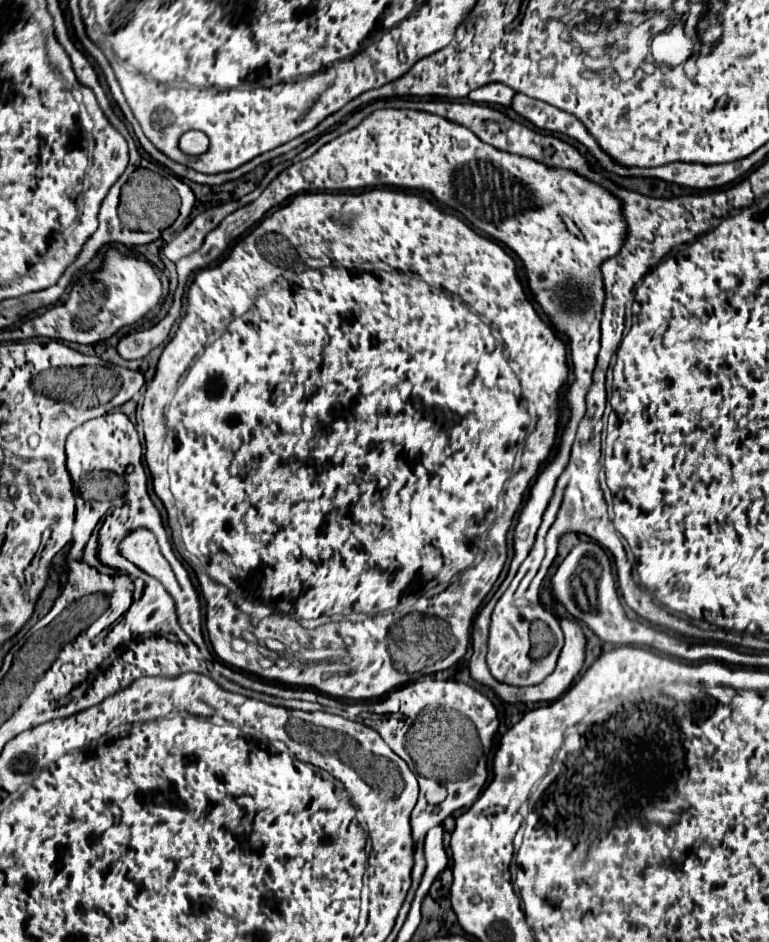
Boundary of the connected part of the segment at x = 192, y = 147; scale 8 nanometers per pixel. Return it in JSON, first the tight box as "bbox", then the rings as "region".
{"bbox":[179,130,209,154],"region":[[[189,130],[181,136],[179,140],[179,148],[185,152],[185,154],[203,154],[207,148],[209,148],[209,138],[203,134],[203,132],[197,132],[197,130]]]}

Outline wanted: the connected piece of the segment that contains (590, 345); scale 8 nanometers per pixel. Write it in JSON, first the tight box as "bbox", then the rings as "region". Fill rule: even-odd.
{"bbox":[117,110,627,590],"region":[[[377,110],[367,116],[357,128],[319,148],[311,158],[283,170],[255,202],[229,214],[215,230],[211,230],[197,252],[177,262],[179,286],[175,290],[175,302],[169,314],[147,332],[141,330],[125,336],[119,342],[117,350],[125,360],[135,360],[145,358],[155,346],[163,344],[171,332],[171,326],[180,317],[183,288],[189,274],[215,262],[229,246],[229,240],[243,236],[249,228],[261,222],[261,218],[271,208],[279,206],[299,192],[359,190],[375,186],[397,186],[403,190],[425,192],[429,190],[441,204],[461,212],[473,228],[483,230],[483,234],[489,234],[491,238],[511,248],[525,264],[529,288],[535,294],[535,300],[551,318],[553,326],[565,332],[565,336],[569,338],[575,382],[571,384],[565,400],[567,408],[571,410],[571,418],[565,426],[563,440],[555,458],[537,476],[529,500],[521,510],[513,534],[515,554],[509,564],[507,578],[501,584],[503,590],[533,548],[535,534],[541,526],[543,512],[553,496],[555,482],[569,462],[571,440],[575,440],[577,424],[585,414],[585,394],[591,386],[591,374],[599,352],[599,318],[605,300],[604,290],[601,290],[603,284],[599,266],[603,260],[615,256],[621,250],[627,236],[625,220],[621,214],[621,200],[603,190],[599,184],[593,184],[569,170],[549,170],[547,166],[531,158],[501,152],[481,142],[469,128],[463,128],[461,124],[455,124],[441,116],[417,110]],[[573,280],[591,290],[591,308],[597,316],[577,316],[577,302],[567,302],[563,298],[555,300],[557,288],[563,286],[565,290],[569,290],[573,288]]]}

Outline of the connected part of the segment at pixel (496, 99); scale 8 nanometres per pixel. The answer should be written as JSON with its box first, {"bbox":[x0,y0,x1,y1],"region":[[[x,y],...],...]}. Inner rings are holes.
{"bbox":[469,84,515,106],"region":[[[487,84],[469,94],[469,100],[473,102],[485,102],[485,104],[499,104],[499,106],[511,106],[515,92],[511,88],[505,88],[505,84]]]}

